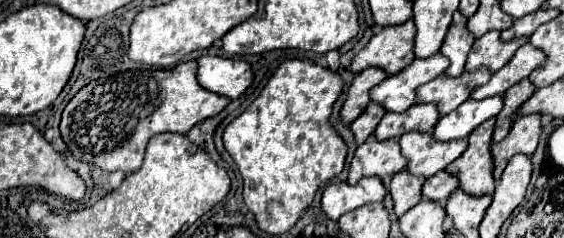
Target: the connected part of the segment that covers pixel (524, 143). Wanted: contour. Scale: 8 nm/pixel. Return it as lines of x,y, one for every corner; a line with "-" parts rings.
530,114
530,116
518,116
508,132
508,136
498,142
492,144
492,158
494,158
494,180
500,180
508,160
516,154
526,154
532,156
536,146
538,146
538,136
540,136
542,128
540,128
540,116
538,114

